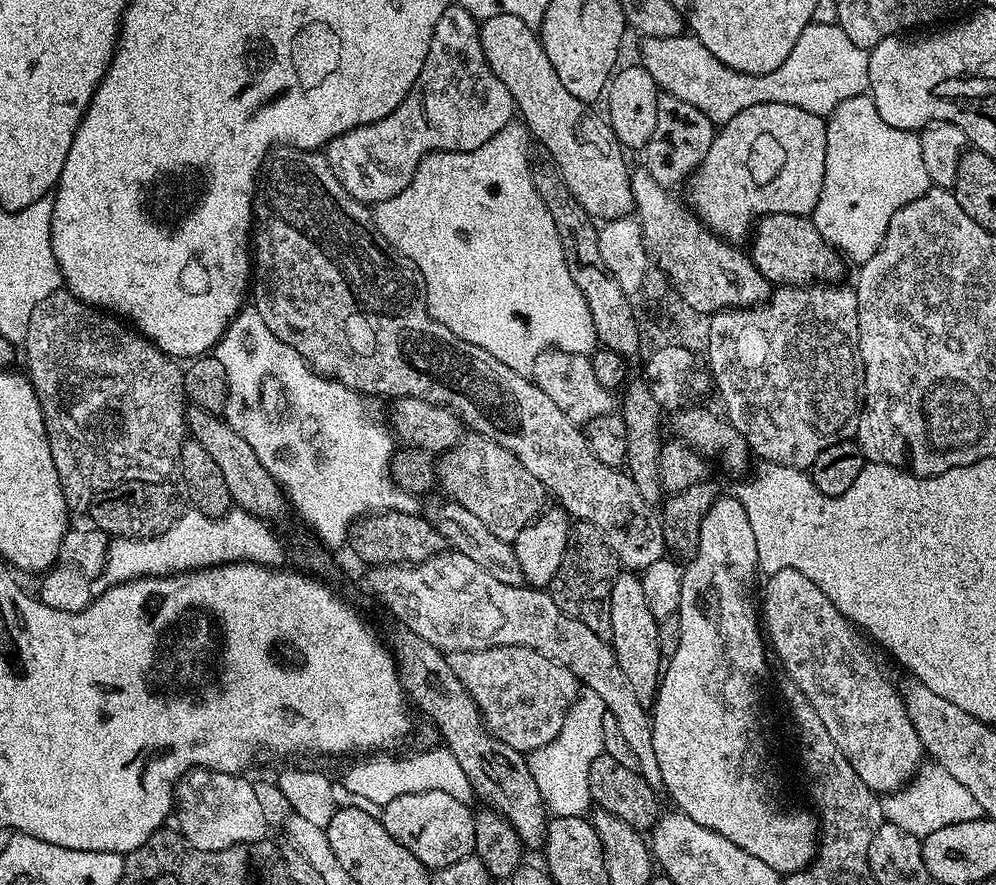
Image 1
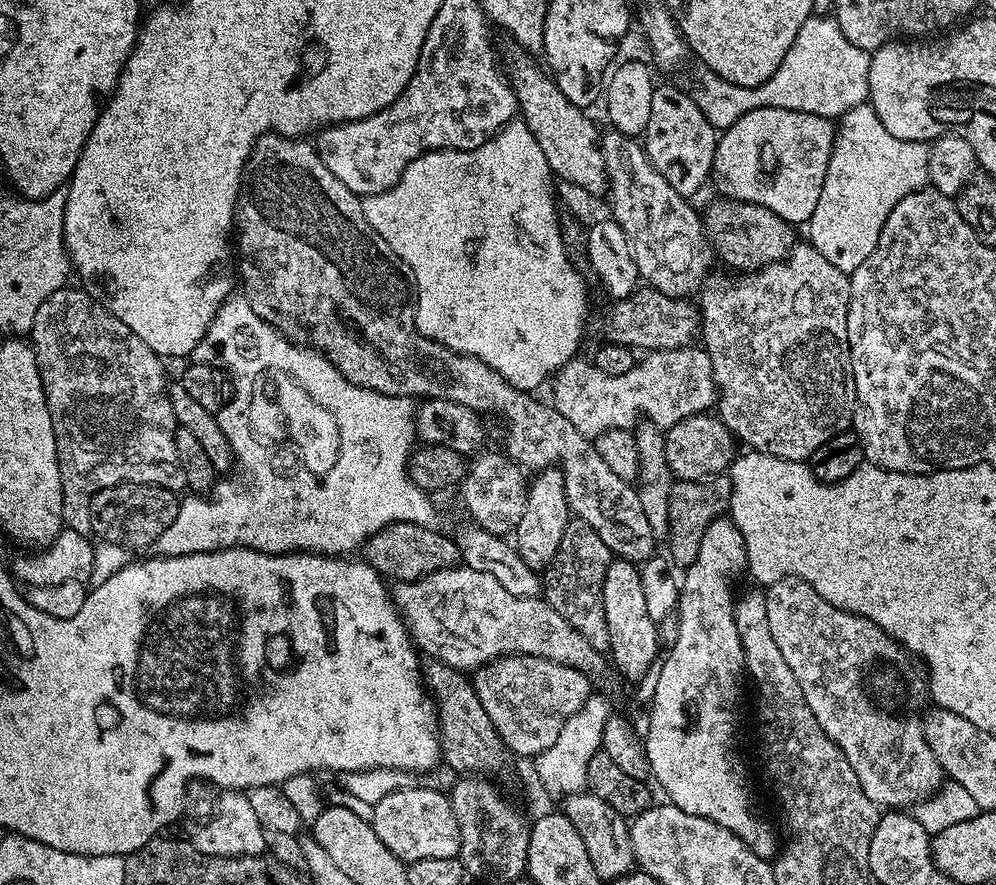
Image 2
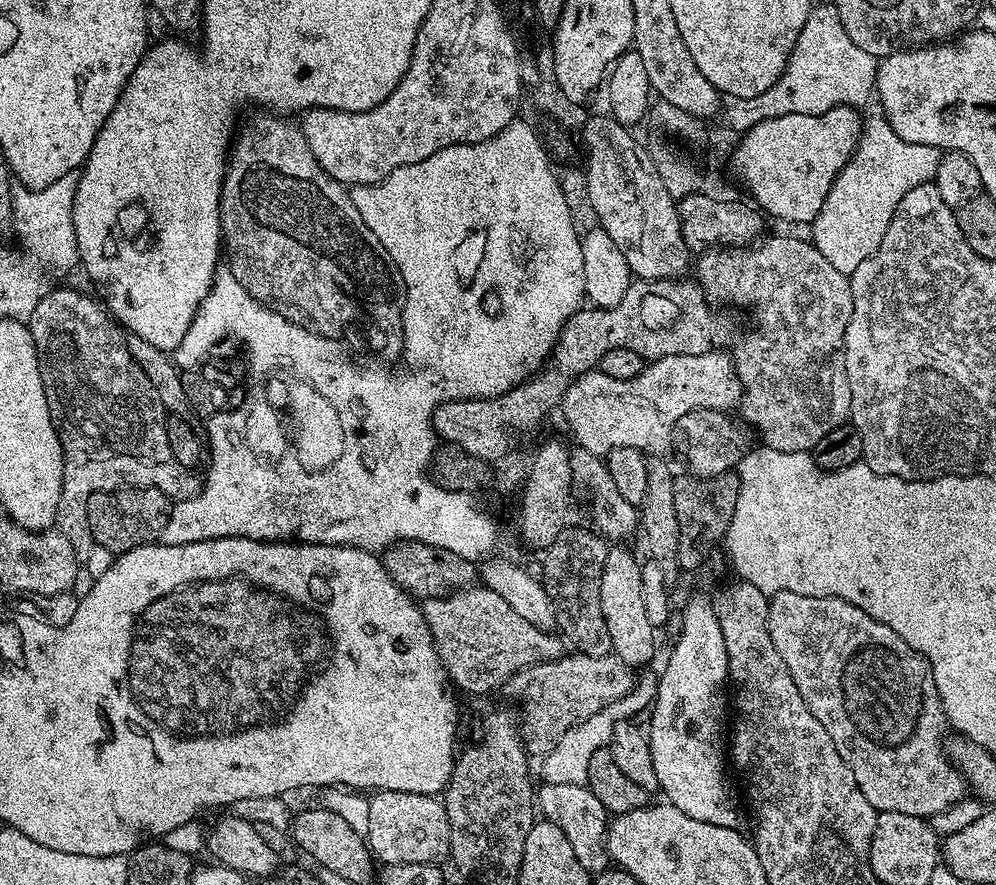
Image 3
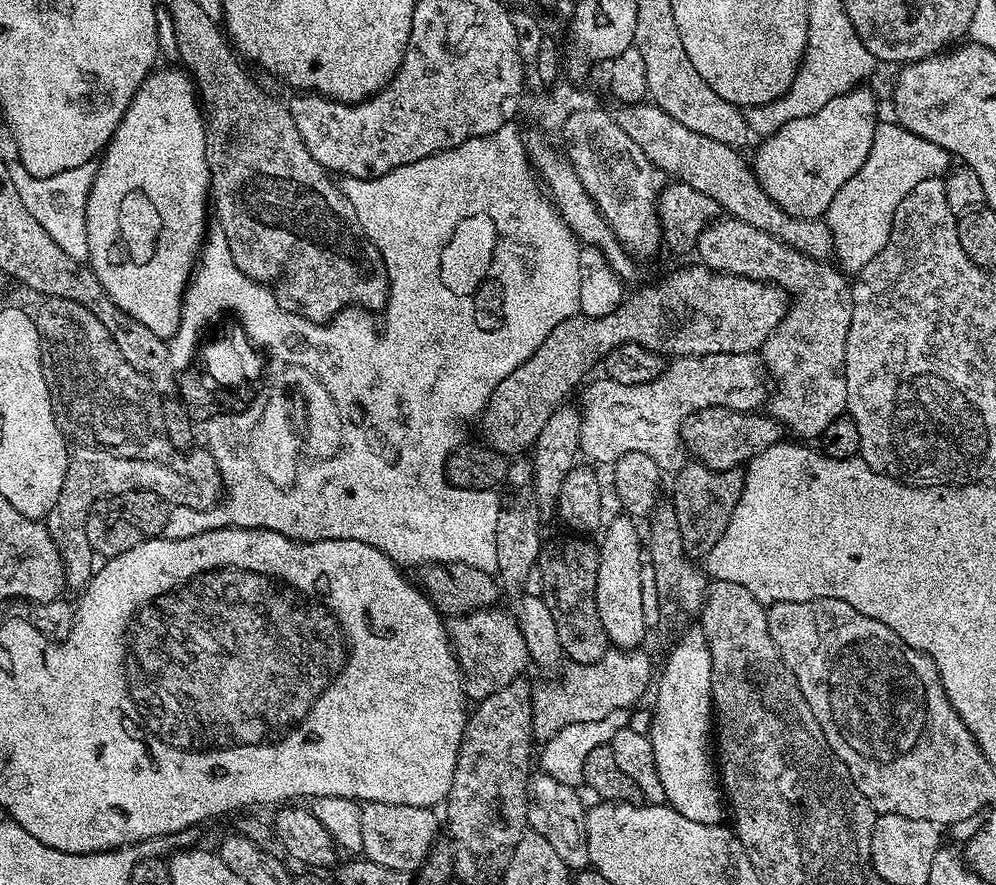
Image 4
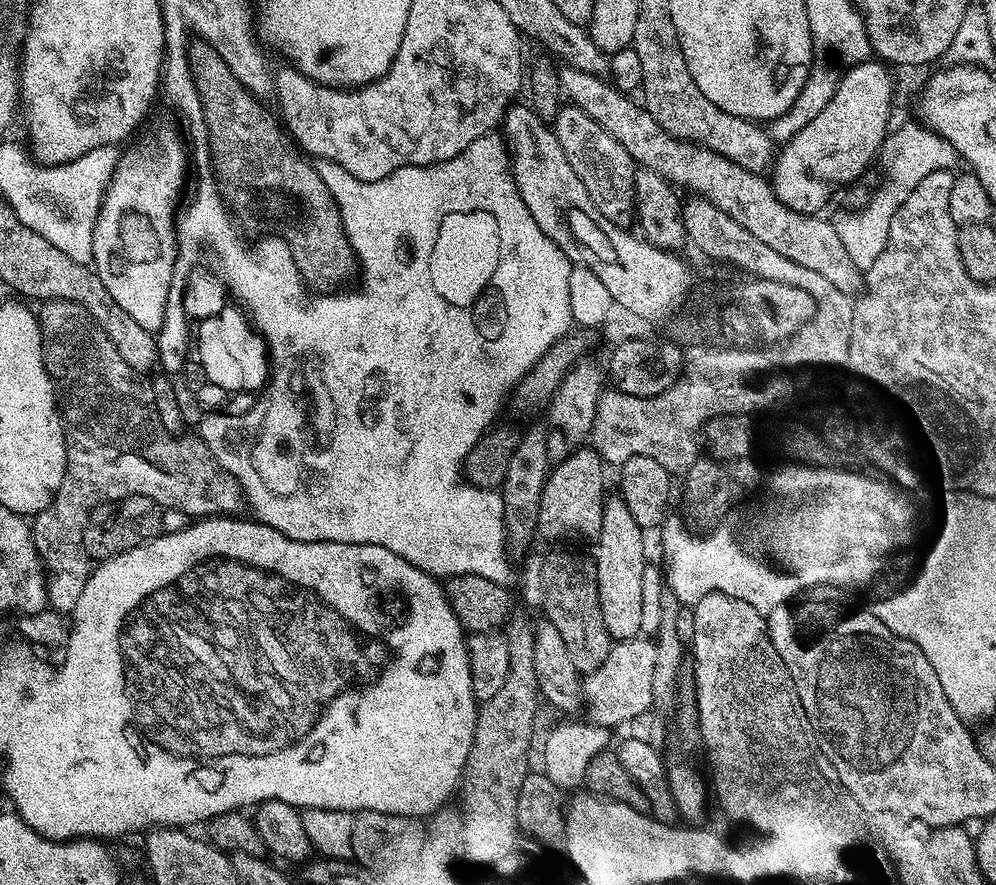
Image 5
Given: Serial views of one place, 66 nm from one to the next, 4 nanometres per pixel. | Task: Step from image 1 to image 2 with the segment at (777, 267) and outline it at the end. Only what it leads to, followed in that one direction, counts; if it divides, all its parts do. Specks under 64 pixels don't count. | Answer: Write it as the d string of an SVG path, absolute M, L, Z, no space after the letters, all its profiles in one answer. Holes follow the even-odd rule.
M716 198L708 209L703 209L702 219L704 232L719 259L721 256L726 263L740 268L736 270L765 268L776 260L783 260L798 240L785 217L774 214L774 210L766 210L766 206L747 204L741 200Z

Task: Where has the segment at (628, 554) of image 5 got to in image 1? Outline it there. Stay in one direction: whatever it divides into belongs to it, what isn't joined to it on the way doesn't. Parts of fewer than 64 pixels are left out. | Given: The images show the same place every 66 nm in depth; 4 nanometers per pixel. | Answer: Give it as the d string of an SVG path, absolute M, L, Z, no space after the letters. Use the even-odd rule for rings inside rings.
M624 570L617 575L610 590L610 610L606 615L610 618L610 643L618 658L618 666L622 666L622 674L626 674L631 688L638 694L638 702L651 705L655 701L662 675L662 657L658 646L659 626L654 614L650 614L646 593L642 591L642 582L635 571Z

